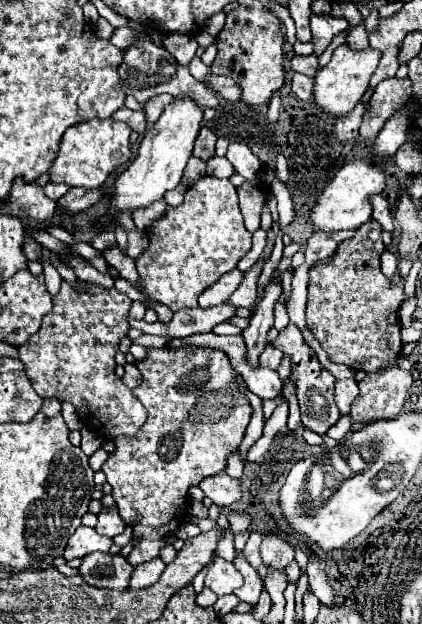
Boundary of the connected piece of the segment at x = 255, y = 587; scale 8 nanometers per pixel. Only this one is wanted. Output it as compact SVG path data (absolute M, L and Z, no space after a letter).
M238 553L238 557L234 559L234 567L244 575L244 587L242 587L242 589L236 589L234 595L236 595L240 601L256 607L258 597L260 597L260 593L262 593L262 589L264 589L260 575L256 573L256 569L250 567L250 563L242 557L242 553Z

